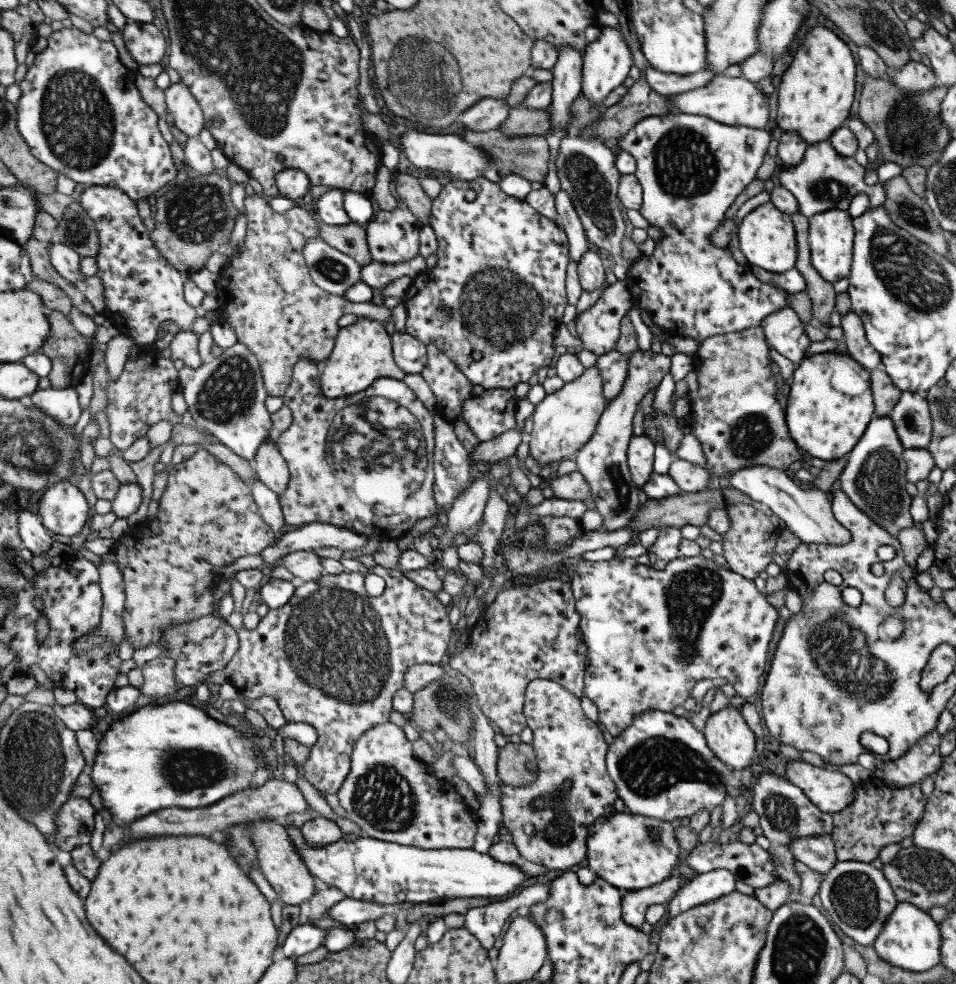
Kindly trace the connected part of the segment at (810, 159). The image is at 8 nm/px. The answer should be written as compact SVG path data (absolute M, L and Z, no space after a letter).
M823 140L807 146L801 161L788 167L778 167L777 180L779 186L785 188L798 203L798 212L807 218L822 211L843 210L858 194L865 194L869 207L877 208L885 201L884 183L869 180L864 168L859 166L852 157L841 157Z

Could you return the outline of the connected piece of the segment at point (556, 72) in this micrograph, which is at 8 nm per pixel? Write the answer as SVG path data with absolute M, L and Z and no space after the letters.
M561 46L556 51L556 62L551 68L552 79L551 84L551 102L549 103L549 122L551 127L548 128L548 132L545 134L546 144L549 153L548 174L542 183L545 188L555 195L559 192L559 178L557 178L556 172L556 159L559 151L560 141L567 135L566 128L567 122L571 120L571 102L577 98L577 94L581 92L581 67L582 67L582 55L569 48L569 46Z

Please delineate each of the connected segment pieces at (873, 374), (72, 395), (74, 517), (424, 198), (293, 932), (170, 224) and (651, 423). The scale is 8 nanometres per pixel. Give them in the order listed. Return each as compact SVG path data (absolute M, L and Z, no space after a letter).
M880 367L870 370L869 390L874 404L874 415L877 418L886 416L899 400L901 391L891 383L891 379Z
M74 387L37 389L24 398L24 402L37 407L46 416L52 416L65 427L73 428L82 412Z
M63 480L42 492L37 515L41 524L59 536L75 536L81 532L87 518L87 500L76 486Z
M397 174L395 180L395 194L401 202L421 224L429 223L432 200L420 188L416 178L407 174Z
M299 923L290 930L280 946L281 954L287 958L301 956L301 954L321 948L323 940L325 940L323 924L316 926L315 924Z
M220 172L195 178L185 176L151 202L155 206L155 228L149 231L150 239L155 249L178 272L190 276L204 269L205 259L227 243L238 215L229 197L231 184Z
M645 414L643 416L643 431L642 435L650 438L655 442L663 442L667 446L667 450L671 455L675 456L675 450L679 448L679 442L683 438L683 432L677 426L677 418L673 416L654 416L652 414Z

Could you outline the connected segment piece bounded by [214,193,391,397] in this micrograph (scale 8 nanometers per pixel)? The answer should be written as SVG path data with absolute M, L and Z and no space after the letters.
M255 193L245 197L245 236L243 242L237 244L235 251L228 257L223 271L217 275L217 288L214 292L218 297L218 307L215 314L219 321L227 322L233 329L236 342L245 344L247 350L254 354L267 396L282 397L291 380L292 366L299 358L309 358L316 363L323 362L329 356L340 328L337 320L341 316L355 314L383 325L387 320L391 320L391 311L384 305L351 302L342 296L329 294L313 284L303 261L301 248L309 238L318 236L317 220L311 216L308 208L297 206L275 214L271 211L268 201L268 198L257 196Z

